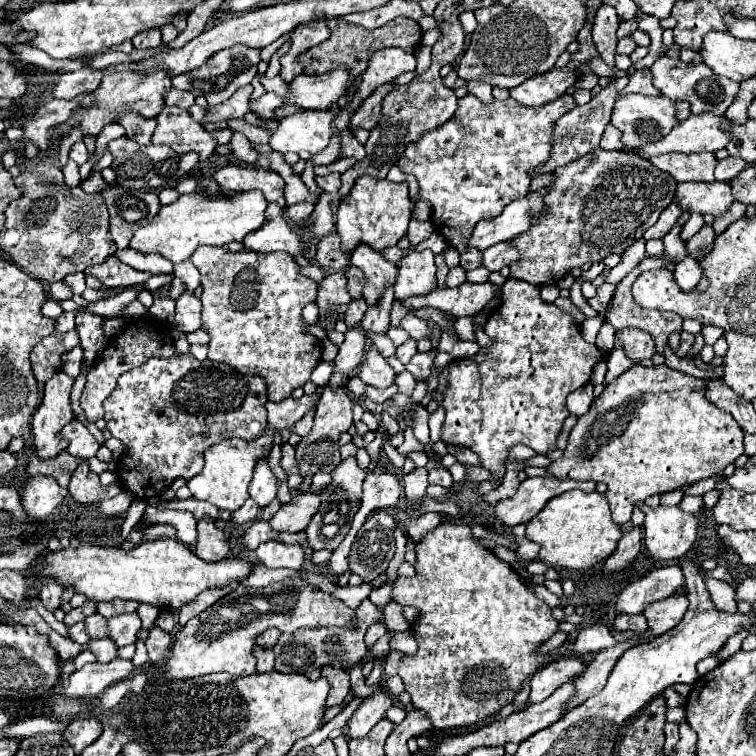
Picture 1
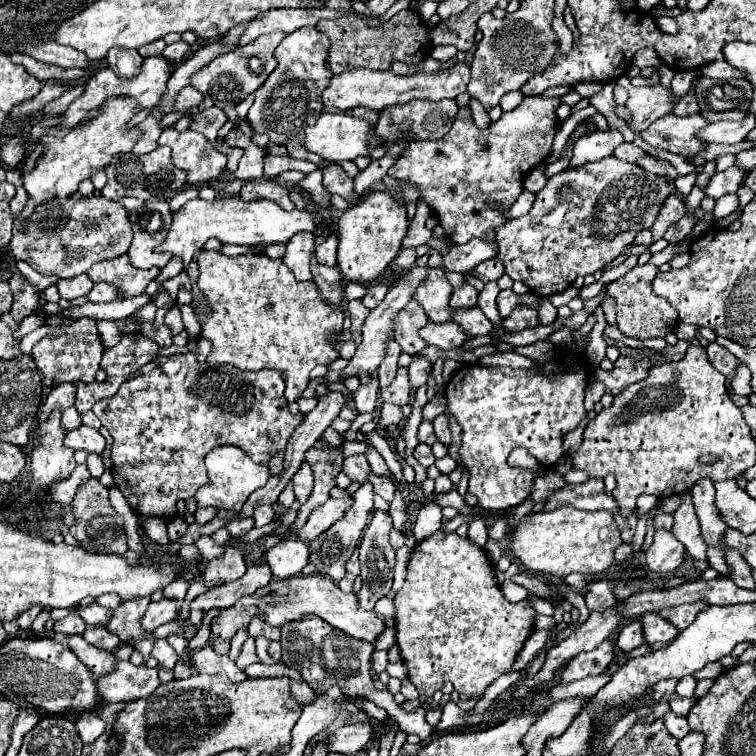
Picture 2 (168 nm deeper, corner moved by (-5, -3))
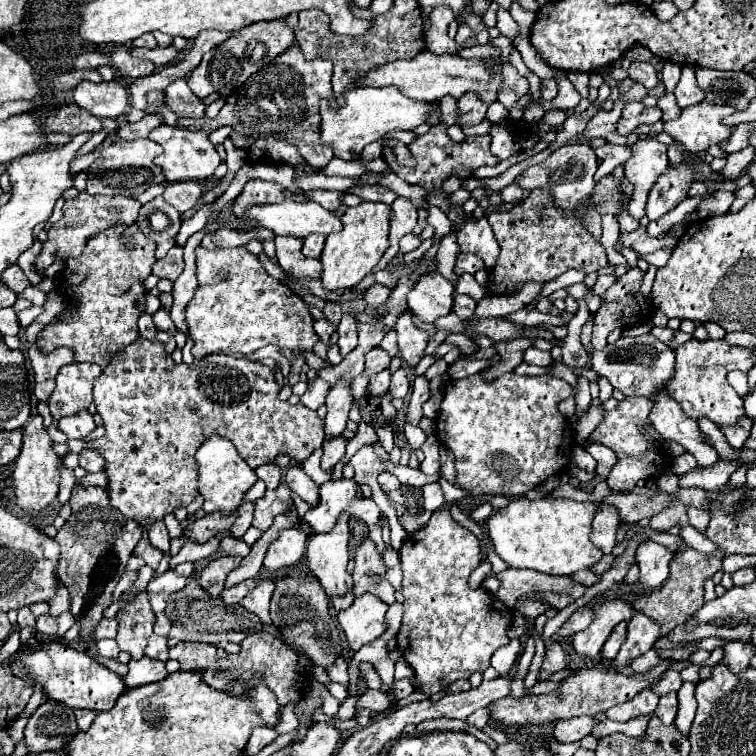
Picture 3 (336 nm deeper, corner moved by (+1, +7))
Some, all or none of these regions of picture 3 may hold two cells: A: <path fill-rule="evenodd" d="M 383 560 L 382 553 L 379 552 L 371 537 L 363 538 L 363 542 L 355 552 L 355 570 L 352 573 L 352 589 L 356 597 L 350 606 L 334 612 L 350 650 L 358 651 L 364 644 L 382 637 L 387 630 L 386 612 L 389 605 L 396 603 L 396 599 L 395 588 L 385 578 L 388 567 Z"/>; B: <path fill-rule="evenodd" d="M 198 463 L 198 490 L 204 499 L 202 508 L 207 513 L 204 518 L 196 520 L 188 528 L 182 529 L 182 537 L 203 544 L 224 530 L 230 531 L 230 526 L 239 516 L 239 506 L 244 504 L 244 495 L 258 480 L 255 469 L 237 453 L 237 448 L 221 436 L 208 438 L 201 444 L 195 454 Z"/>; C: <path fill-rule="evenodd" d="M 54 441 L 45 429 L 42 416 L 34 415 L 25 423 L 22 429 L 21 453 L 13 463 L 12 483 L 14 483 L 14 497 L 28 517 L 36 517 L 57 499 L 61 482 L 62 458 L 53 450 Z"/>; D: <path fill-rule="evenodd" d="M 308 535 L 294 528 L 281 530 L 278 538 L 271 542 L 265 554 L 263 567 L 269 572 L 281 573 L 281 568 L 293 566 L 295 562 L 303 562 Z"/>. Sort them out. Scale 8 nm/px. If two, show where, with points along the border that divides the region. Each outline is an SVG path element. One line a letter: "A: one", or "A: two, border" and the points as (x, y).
A: two, border (356, 596), (363, 592), (373, 593), (388, 605)
B: two, border (237, 510), (235, 509), (230, 514), (217, 511), (207, 513)
C: one
D: one

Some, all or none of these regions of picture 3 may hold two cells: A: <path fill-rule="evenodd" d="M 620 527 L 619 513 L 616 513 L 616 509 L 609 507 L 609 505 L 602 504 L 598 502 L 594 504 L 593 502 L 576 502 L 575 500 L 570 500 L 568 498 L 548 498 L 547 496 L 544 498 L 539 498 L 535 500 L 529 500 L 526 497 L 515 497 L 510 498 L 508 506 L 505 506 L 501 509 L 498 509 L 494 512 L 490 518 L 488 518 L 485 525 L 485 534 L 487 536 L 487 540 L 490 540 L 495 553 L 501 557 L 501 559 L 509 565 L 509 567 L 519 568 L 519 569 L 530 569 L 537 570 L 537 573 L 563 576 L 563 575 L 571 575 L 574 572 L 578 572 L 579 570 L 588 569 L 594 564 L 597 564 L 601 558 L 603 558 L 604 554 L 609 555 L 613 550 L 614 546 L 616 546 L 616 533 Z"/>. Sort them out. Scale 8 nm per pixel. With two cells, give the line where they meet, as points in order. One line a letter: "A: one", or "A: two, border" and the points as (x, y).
A: two, border (595, 505), (599, 508), (592, 518), (589, 538), (604, 553)

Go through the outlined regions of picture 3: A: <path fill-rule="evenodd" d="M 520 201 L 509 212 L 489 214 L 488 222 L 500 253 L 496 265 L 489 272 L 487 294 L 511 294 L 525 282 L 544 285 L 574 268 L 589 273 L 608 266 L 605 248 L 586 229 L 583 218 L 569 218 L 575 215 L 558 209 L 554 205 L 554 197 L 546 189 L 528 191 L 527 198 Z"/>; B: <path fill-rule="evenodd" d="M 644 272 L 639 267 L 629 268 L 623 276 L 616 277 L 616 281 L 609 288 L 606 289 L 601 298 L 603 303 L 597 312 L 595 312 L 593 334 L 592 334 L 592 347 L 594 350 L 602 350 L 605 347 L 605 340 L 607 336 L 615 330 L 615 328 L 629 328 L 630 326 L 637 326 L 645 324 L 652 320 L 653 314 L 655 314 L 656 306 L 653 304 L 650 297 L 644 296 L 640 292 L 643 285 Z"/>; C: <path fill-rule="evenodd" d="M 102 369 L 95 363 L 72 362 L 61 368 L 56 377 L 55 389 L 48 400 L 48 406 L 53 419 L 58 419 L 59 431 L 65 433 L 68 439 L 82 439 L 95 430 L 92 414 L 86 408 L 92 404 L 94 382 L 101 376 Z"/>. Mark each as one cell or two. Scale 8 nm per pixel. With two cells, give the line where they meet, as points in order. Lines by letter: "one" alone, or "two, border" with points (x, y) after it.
A: one
B: one
C: two, border (85, 410), (81, 409), (74, 414), (58, 419)

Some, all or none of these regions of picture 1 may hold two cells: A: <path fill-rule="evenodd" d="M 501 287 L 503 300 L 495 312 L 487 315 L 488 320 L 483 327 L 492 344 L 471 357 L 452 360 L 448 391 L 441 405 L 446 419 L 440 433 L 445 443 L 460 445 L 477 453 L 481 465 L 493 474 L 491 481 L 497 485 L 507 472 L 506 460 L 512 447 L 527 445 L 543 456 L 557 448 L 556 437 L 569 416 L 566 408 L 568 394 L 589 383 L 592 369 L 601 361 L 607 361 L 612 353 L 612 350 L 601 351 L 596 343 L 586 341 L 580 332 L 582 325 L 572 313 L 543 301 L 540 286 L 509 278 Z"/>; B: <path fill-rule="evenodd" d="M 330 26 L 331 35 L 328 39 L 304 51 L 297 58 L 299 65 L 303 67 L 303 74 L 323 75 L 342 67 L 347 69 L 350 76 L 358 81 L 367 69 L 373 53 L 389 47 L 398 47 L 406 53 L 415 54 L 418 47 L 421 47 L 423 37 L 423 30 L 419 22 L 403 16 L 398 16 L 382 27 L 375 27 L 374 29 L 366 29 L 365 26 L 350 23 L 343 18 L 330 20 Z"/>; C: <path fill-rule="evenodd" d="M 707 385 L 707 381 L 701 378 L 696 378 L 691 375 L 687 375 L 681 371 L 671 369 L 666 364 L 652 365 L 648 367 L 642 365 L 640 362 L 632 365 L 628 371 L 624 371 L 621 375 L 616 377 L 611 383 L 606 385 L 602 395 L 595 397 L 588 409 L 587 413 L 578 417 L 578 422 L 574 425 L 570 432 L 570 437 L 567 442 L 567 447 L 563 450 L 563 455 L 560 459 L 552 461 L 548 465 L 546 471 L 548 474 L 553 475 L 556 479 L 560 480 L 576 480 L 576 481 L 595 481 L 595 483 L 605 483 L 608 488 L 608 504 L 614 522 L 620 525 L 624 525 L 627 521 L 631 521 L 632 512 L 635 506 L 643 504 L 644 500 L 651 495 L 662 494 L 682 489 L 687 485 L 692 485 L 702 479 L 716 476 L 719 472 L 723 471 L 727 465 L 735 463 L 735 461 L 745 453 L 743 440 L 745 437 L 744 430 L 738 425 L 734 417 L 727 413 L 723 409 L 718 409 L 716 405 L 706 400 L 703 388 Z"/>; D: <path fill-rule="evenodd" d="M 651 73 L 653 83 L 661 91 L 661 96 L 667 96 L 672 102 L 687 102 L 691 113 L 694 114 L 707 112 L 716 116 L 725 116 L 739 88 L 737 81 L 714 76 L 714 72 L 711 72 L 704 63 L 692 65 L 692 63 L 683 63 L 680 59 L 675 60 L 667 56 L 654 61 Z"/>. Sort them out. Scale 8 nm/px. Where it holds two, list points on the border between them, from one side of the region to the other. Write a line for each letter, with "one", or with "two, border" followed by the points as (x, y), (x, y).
A: one
B: one
C: one
D: one

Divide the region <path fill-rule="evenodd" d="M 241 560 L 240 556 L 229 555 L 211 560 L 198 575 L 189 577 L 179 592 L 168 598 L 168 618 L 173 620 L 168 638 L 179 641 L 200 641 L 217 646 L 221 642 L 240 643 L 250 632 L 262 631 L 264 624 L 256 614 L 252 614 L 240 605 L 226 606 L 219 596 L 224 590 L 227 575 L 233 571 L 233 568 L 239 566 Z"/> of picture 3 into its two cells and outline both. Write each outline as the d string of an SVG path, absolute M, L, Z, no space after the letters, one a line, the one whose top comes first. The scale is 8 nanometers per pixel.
M219 556L217 559L211 560L195 579L198 580L198 584L201 588L205 589L211 596L220 597L219 595L224 590L224 582L229 575L229 572L233 571L233 568L239 566L242 558L240 556Z
M189 577L185 586L172 594L169 600L169 617L173 626L168 638L179 641L200 641L218 645L221 642L242 642L250 632L262 631L262 624L256 614L245 610L243 606L226 606L221 597L211 596L201 588L195 577Z

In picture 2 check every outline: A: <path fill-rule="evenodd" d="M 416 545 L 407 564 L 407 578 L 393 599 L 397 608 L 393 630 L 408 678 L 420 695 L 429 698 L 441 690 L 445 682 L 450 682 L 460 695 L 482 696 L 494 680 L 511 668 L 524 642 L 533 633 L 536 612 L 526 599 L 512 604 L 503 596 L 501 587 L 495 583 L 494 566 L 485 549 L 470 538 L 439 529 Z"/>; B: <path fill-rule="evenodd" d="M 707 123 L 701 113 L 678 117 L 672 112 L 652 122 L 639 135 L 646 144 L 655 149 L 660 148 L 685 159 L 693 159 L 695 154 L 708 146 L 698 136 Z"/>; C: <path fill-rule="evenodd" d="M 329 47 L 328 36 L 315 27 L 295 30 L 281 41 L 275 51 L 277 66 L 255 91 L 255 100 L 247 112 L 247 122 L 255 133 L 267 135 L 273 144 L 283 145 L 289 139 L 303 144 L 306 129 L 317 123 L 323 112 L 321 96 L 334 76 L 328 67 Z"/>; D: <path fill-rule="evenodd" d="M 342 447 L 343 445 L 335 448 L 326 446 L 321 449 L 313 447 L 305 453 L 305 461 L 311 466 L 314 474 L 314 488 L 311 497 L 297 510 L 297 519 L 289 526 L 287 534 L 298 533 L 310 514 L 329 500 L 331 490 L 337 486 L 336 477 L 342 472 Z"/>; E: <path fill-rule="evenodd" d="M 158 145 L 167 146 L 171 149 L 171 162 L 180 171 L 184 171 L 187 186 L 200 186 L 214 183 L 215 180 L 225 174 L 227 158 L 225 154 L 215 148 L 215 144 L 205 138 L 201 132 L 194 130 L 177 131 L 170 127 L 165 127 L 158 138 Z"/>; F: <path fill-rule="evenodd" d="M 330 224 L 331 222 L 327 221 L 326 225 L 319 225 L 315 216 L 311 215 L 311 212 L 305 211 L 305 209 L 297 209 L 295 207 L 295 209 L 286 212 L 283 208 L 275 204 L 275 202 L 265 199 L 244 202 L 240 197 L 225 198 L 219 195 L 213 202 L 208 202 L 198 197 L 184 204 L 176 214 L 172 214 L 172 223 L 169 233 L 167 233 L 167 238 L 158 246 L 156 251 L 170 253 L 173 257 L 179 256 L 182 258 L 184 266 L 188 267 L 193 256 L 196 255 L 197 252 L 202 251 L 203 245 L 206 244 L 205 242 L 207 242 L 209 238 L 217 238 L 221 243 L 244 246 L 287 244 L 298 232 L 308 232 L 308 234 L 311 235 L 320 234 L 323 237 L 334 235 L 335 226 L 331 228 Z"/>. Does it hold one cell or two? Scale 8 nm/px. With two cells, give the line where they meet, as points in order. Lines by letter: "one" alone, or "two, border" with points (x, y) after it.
A: one
B: one
C: one
D: one
E: one
F: one

